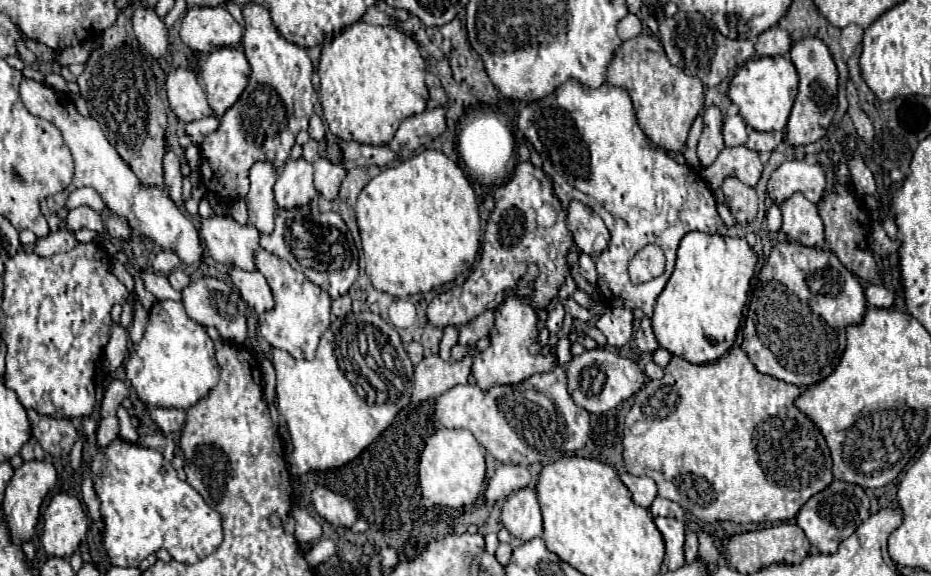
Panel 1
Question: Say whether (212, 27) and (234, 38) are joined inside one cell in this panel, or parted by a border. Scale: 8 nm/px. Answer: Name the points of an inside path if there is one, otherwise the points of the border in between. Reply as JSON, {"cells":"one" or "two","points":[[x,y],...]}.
{"cells":"one","points":[[223,28]]}

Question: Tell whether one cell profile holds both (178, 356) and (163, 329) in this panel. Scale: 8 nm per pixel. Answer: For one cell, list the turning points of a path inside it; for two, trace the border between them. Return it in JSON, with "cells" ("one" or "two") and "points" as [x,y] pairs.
{"cells":"one","points":[[174,341]]}

